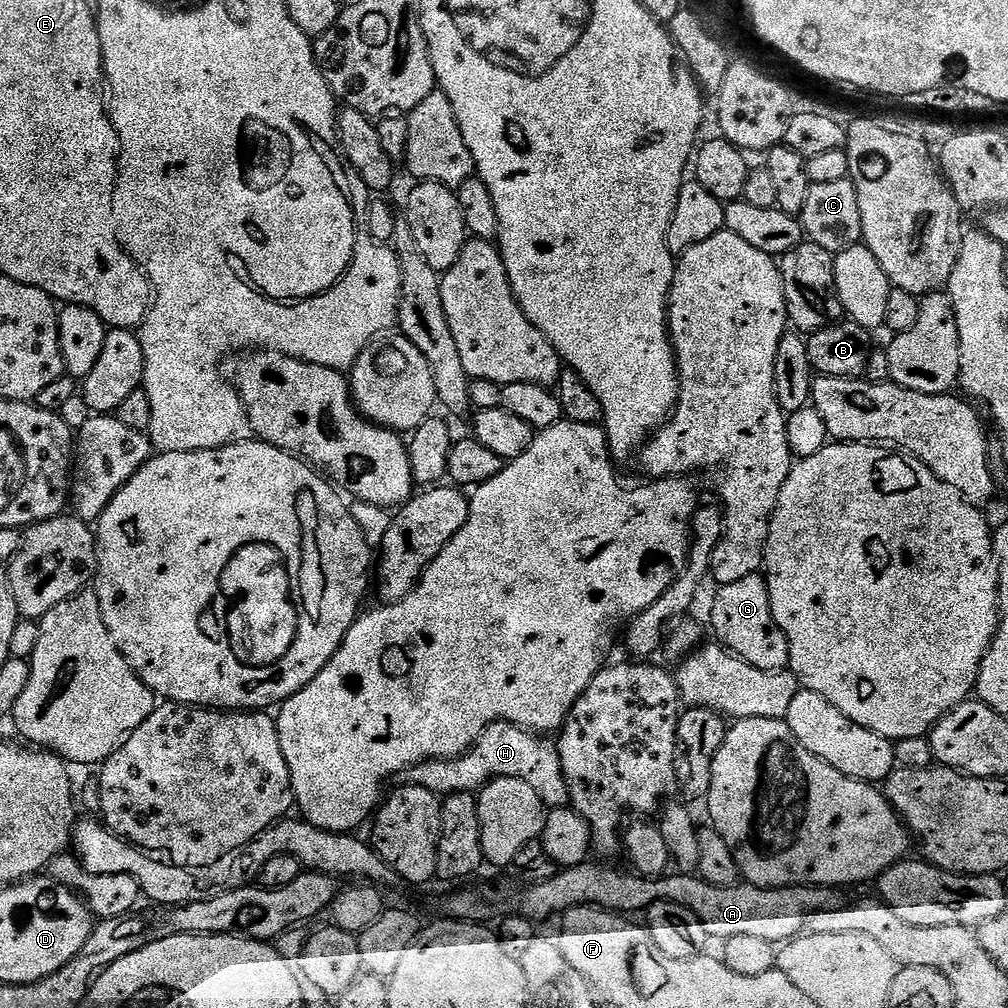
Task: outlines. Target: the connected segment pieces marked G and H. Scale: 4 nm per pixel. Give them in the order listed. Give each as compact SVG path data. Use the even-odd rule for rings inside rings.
M763 575L747 576L739 582L721 584L715 589L716 597L712 600L712 628L716 631L715 639L723 647L727 648L732 655L739 660L745 660L750 666L754 666L763 672L782 672L788 668L790 658L790 646L786 642L786 634L774 622L774 614L770 606L770 594L768 593L768 582Z
M504 721L488 725L475 744L462 756L452 760L426 760L413 764L396 774L397 785L420 785L432 793L445 796L454 793L475 793L498 777L518 778L533 787L545 809L565 807L569 802L569 790L562 774L559 747L545 743L535 733L525 731Z

